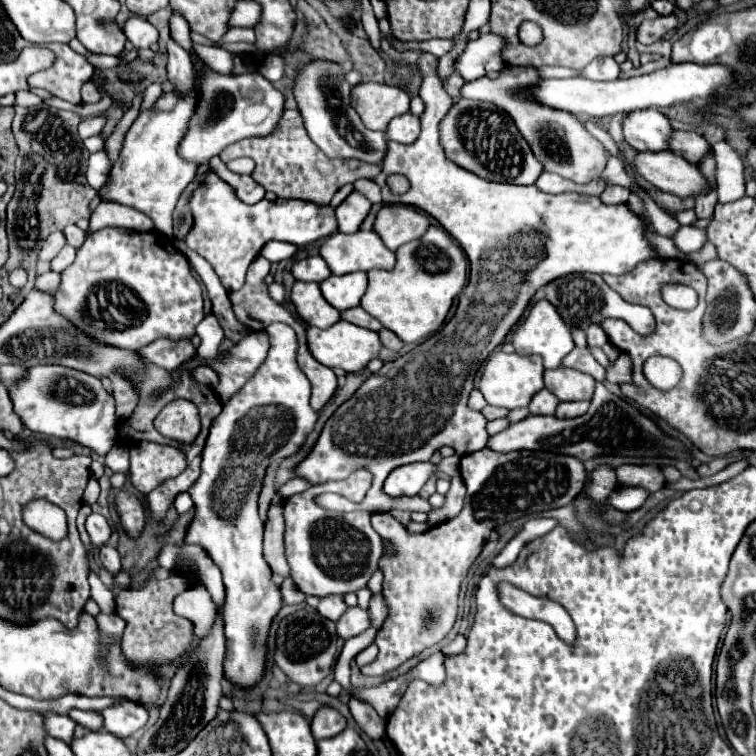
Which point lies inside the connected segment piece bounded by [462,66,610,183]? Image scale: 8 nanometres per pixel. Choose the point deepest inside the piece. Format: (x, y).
(559, 139)

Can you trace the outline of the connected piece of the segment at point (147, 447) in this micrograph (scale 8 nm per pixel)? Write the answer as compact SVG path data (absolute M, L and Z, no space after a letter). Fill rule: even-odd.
M136 443L130 447L130 483L142 493L150 493L184 469L186 459L180 449L158 443Z

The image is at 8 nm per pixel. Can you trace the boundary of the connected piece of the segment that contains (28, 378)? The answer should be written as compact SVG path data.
M36 365L30 367L22 379L10 385L8 395L14 413L32 433L80 443L98 455L106 455L116 445L118 417L114 413L114 397L110 397L100 379L92 375L60 365Z

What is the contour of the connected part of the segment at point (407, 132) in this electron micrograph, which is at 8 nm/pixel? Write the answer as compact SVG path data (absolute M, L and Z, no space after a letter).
M406 113L390 121L390 127L386 129L386 139L398 141L404 145L410 145L418 139L420 135L420 117Z

